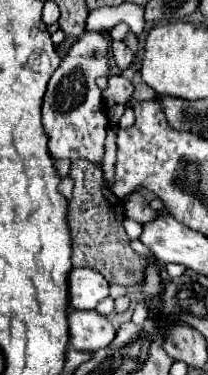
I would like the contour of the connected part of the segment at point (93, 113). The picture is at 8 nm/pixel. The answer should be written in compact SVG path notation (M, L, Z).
M87 32L63 56L59 68L55 70L55 74L47 84L41 114L43 114L43 130L47 132L49 138L47 148L53 160L85 158L103 166L103 140L107 132L107 116L103 116L101 110L103 100L101 90L95 84L95 78L111 76L107 64L107 48L109 48L107 34Z

